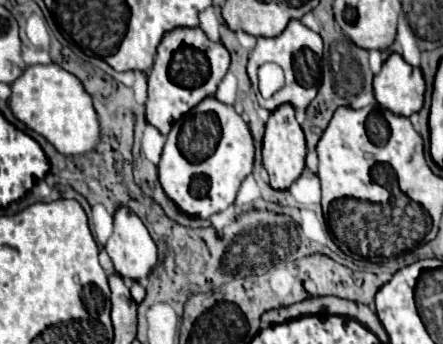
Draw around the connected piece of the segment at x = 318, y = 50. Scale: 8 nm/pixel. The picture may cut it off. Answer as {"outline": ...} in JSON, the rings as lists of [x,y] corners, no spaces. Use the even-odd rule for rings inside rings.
{"outline":[[[292,19],[288,23],[288,27],[278,37],[258,37],[256,49],[252,51],[252,55],[248,59],[248,75],[250,75],[252,87],[256,91],[258,103],[268,111],[274,111],[282,103],[290,103],[296,109],[306,109],[310,105],[310,101],[316,97],[316,91],[318,91],[318,85],[320,85],[320,61],[322,61],[323,48],[322,37],[296,19]],[[264,63],[276,63],[284,71],[284,85],[270,99],[264,99],[258,93],[258,69]]]}

